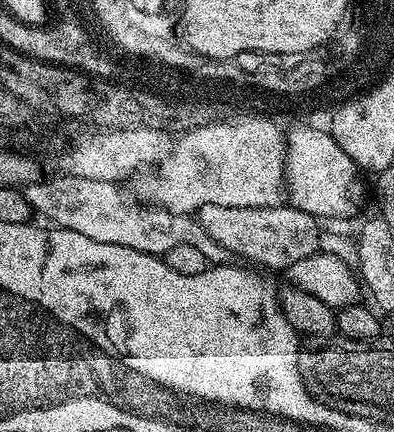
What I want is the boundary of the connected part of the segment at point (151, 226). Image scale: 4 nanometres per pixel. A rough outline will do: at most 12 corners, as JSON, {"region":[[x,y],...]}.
{"region":[[45,177],[22,190],[53,227],[205,263],[228,250],[193,215],[135,202],[115,182]]}

